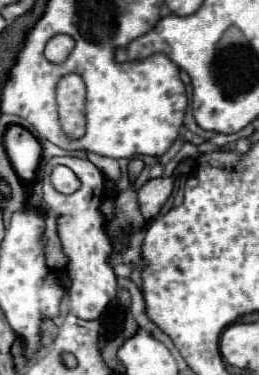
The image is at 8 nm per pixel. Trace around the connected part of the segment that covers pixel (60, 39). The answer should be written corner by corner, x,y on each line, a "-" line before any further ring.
57,34
53,36
49,42
47,42
47,48
45,48
45,58
51,60
51,62
63,62
71,50
75,48
75,40
69,36
69,34

